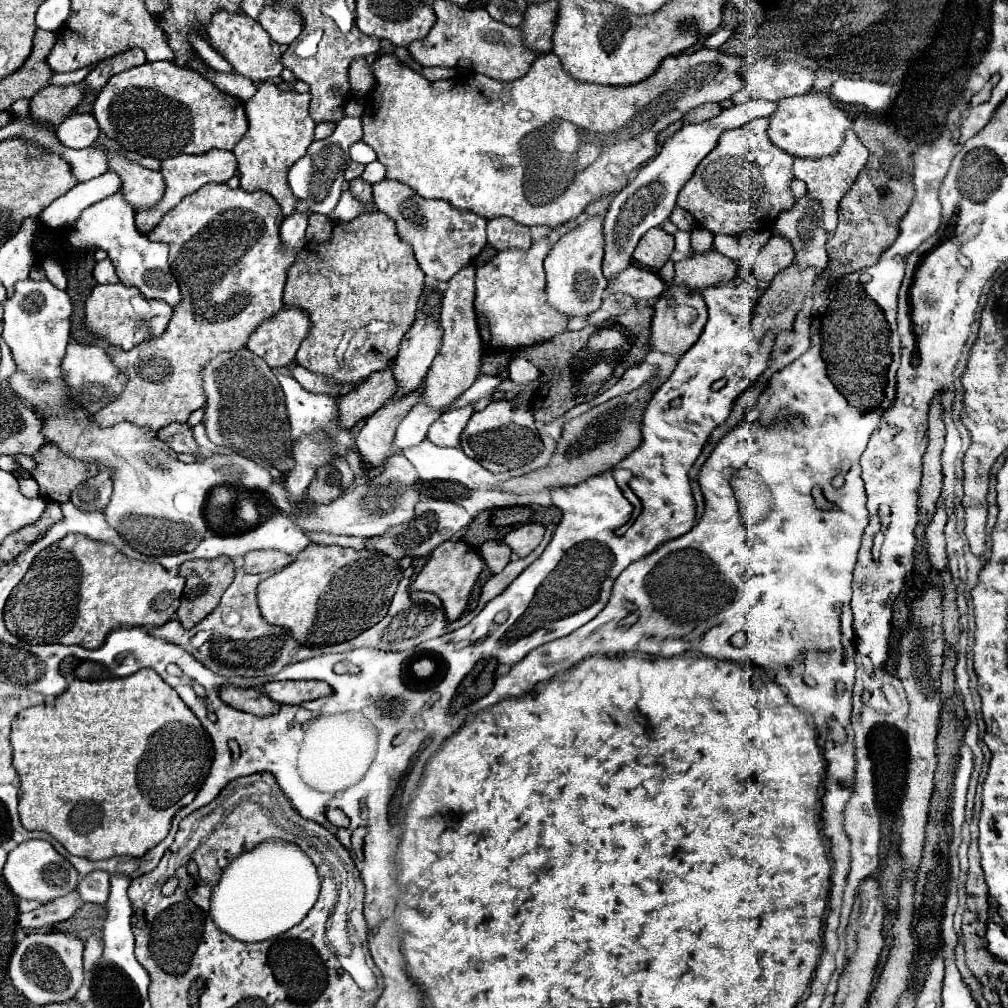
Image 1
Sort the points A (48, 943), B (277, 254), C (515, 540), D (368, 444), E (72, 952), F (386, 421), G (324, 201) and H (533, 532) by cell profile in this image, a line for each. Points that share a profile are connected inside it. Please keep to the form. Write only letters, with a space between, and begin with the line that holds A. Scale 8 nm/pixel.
A E
B
C H
D F
G

